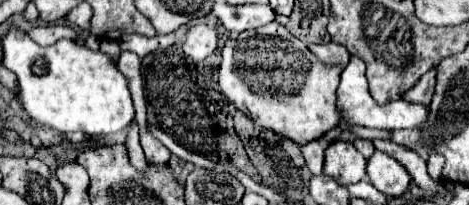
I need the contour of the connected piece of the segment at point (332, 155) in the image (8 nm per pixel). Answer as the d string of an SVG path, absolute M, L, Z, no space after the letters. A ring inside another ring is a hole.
M335 140L325 150L323 174L331 176L341 186L349 186L365 176L365 162L367 160L355 150L351 142Z

